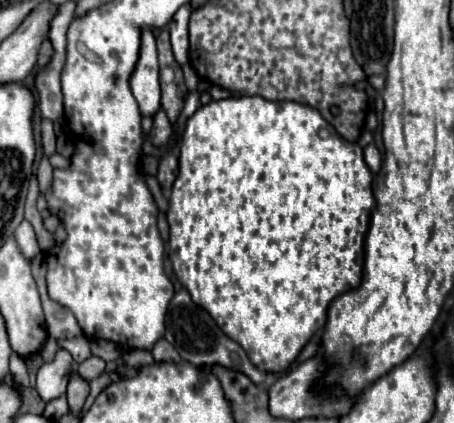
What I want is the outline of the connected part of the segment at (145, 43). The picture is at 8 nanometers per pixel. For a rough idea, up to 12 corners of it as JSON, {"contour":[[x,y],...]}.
{"contour":[[152,30],[142,46],[130,88],[144,116],[160,108],[158,54]]}

